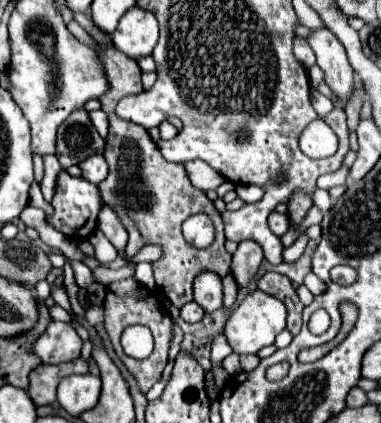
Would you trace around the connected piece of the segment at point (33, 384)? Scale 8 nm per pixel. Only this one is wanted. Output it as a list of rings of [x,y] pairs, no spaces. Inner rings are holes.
[[[77,358],[77,360],[65,362],[65,364],[57,364],[57,366],[49,366],[49,364],[37,366],[29,374],[29,390],[27,390],[27,394],[35,402],[35,406],[53,404],[57,384],[69,374],[87,374],[87,362]]]

